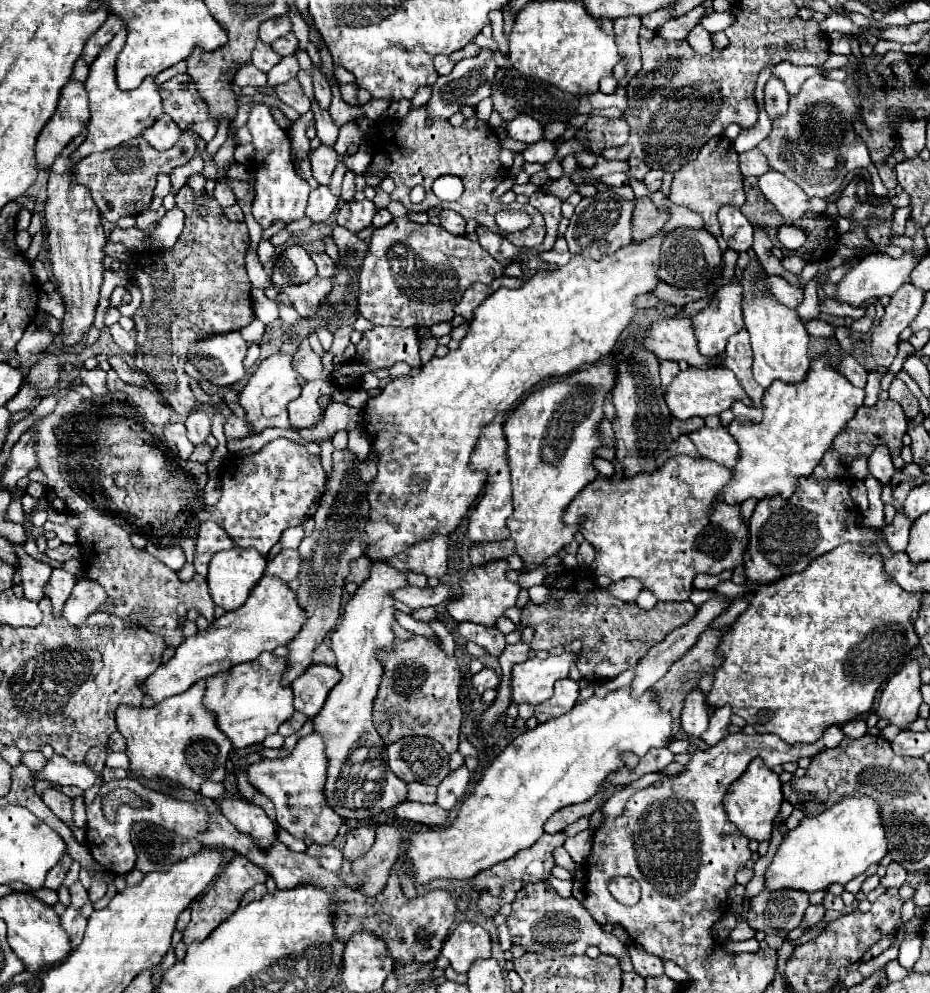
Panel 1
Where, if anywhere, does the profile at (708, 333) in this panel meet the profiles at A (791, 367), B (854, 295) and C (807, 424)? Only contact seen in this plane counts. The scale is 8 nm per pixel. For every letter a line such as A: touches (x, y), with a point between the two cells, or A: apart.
A: touches (742, 303)
B: apart
C: apart

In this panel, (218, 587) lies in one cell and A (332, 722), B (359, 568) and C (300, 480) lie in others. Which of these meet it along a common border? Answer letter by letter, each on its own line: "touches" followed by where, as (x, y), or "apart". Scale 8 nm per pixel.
A: apart
B: apart
C: touches (257, 550)

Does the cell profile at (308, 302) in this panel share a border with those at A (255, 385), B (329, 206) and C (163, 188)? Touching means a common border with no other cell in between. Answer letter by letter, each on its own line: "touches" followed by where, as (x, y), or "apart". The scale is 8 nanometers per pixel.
A: apart
B: apart
C: apart

